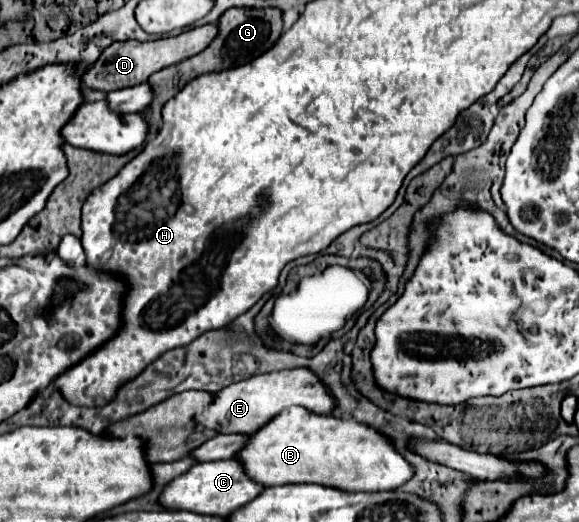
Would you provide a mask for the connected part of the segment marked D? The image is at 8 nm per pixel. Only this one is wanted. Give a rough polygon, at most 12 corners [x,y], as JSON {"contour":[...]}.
{"contour":[[208,26],[152,42],[114,42],[82,74],[82,86],[110,90],[202,52]]}

